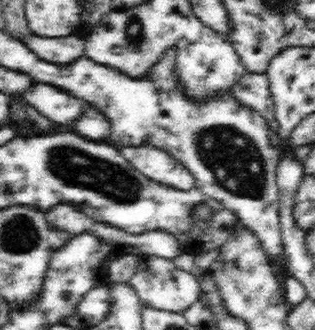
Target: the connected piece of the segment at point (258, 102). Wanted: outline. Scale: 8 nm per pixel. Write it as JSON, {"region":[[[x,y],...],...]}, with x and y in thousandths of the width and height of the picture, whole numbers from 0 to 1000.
{"region":[[[784,218],[743,261],[727,267],[727,276],[759,312],[800,324],[825,342],[848,364],[854,391],[870,394],[870,403],[879,400],[886,382],[870,345],[870,312],[844,218]]]}

